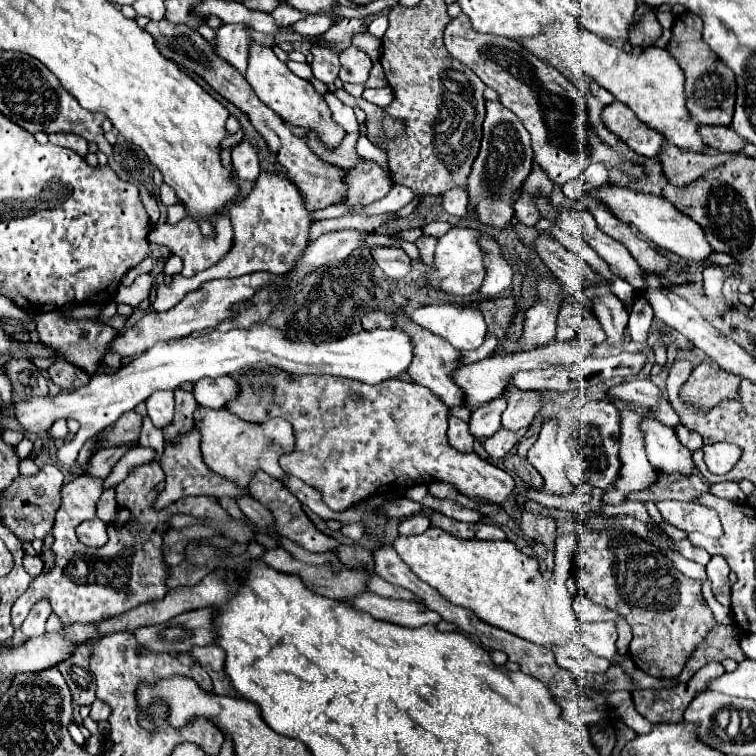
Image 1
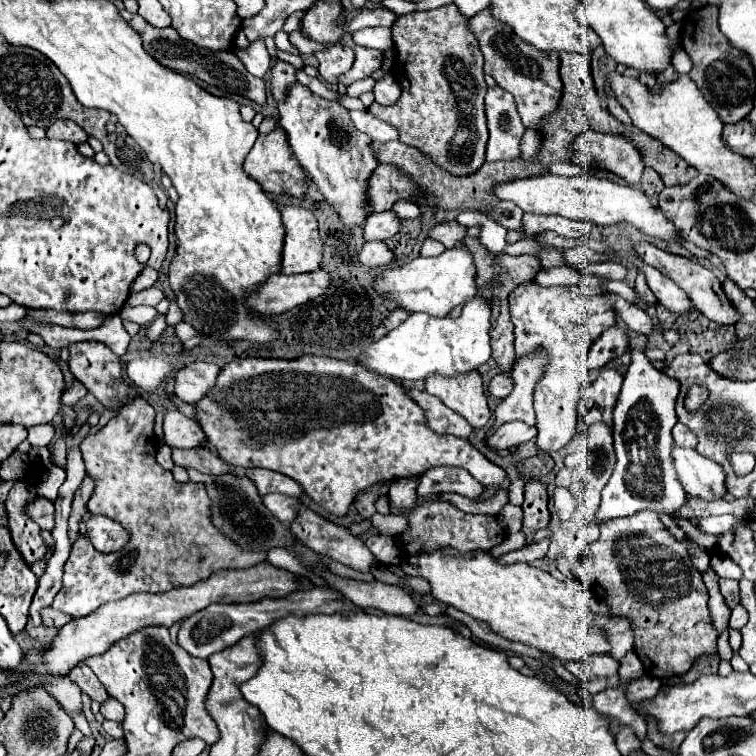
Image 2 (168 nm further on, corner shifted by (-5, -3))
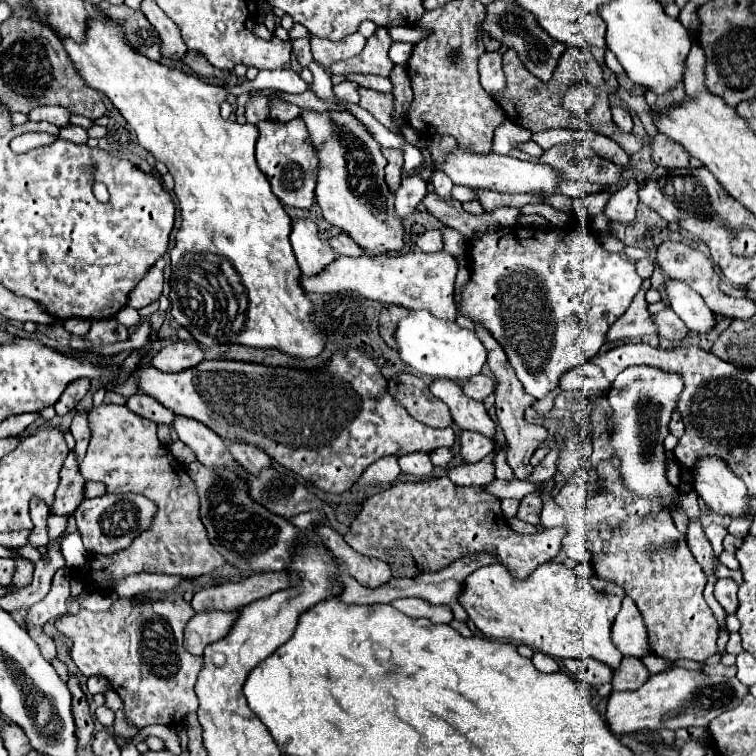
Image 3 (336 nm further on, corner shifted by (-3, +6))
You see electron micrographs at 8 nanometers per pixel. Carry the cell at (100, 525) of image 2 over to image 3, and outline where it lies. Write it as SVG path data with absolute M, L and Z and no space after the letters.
M107 493L101 497L83 499L75 511L75 521L89 555L113 555L117 551L127 549L133 543L133 539L145 533L153 525L155 513L157 513L157 505L143 495Z

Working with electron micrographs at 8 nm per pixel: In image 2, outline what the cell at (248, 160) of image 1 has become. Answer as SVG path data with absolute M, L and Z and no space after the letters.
M273 130L265 136L259 136L257 142L253 144L251 152L245 158L243 170L245 170L245 174L253 176L253 180L257 180L265 192L289 194L289 196L303 196L305 194L305 188L307 188L305 174L299 168L295 156L291 154L291 148L287 144L287 136L283 134L283 130Z

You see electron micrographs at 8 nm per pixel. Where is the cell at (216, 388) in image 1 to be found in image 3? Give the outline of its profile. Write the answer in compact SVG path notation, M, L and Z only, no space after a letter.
M183 341L165 345L151 357L151 365L165 373L179 373L189 367L195 367L203 361L203 351L197 345L189 345Z

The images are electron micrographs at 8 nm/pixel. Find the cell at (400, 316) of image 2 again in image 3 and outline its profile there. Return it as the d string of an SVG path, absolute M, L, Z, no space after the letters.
M385 305L381 309L381 315L379 315L379 329L381 329L381 337L385 339L385 343L393 349L395 347L395 331L397 331L397 325L401 319L405 319L409 315L409 311L405 307L399 307L399 305Z

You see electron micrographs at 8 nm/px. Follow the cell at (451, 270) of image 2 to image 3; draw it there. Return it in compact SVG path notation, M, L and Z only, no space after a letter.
M419 249L401 255L389 255L371 259L367 255L361 257L337 257L323 275L317 277L301 277L301 283L307 293L337 293L337 291L355 291L367 299L381 301L387 305L399 305L405 309L427 309L437 319L455 321L455 275L457 261L445 251L439 253L423 253Z

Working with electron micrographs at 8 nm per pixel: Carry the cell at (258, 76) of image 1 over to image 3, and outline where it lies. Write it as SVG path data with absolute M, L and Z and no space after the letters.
M303 111L301 117L319 151L321 165L315 195L323 217L349 233L349 237L371 257L401 253L407 231L403 219L395 215L395 195L385 183L387 159L381 153L381 145L363 131L351 113L333 111L331 115L311 115L311 111Z

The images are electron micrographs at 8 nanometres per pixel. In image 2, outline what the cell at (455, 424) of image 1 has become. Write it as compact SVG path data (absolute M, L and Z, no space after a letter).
M407 390L407 394L417 404L421 404L421 408L427 414L431 430L435 430L437 434L453 434L459 438L469 438L469 434L473 430L469 426L469 422L463 416L459 416L457 412L453 412L451 408L447 408L445 404L441 404L435 396L429 396L427 392L421 392L421 390Z

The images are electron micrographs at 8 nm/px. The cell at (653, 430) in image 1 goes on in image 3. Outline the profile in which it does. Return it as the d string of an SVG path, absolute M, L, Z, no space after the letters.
M701 459L693 475L693 489L713 513L731 519L747 519L751 515L747 487L721 459Z

